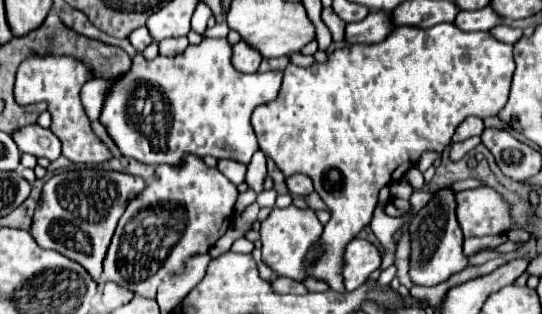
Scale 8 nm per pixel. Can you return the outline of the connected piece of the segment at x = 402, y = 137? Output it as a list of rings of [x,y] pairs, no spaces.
[[[436,24],[432,28],[418,28],[418,26],[398,26],[384,42],[380,44],[354,44],[348,48],[340,48],[336,52],[330,54],[326,64],[314,64],[310,68],[300,68],[294,64],[288,64],[288,68],[284,70],[284,82],[280,88],[280,94],[274,102],[268,102],[264,106],[258,106],[252,114],[252,126],[256,130],[258,136],[258,144],[260,150],[272,158],[276,162],[276,166],[280,170],[284,170],[286,176],[292,174],[306,174],[312,178],[314,182],[314,190],[320,194],[320,198],[326,202],[326,206],[330,208],[330,222],[324,226],[324,234],[322,234],[322,258],[316,262],[316,266],[312,266],[308,272],[312,278],[324,280],[330,284],[332,290],[336,292],[346,292],[344,284],[342,284],[342,254],[346,244],[364,228],[370,224],[374,208],[378,204],[378,192],[382,186],[398,182],[400,178],[404,178],[404,174],[418,162],[418,158],[422,156],[422,152],[426,150],[436,150],[442,152],[448,144],[450,138],[454,134],[454,130],[458,128],[458,124],[468,118],[468,116],[478,116],[478,118],[488,118],[488,116],[496,116],[504,104],[508,102],[508,90],[510,90],[510,82],[512,82],[512,74],[514,74],[514,58],[512,58],[512,44],[504,44],[500,40],[496,40],[490,32],[464,32],[460,28],[456,28],[454,24]]]

